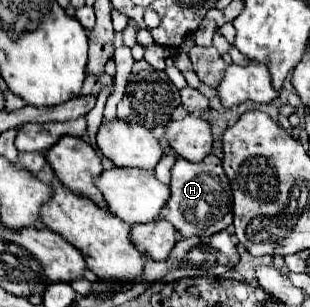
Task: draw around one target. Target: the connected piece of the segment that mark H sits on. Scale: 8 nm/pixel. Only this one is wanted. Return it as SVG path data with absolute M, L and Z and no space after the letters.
M209 154L207 158L195 164L183 158L177 158L175 166L171 168L171 196L169 196L169 202L161 208L159 216L171 222L183 238L191 238L191 236L205 238L231 226L233 196L231 196L229 180L221 166L221 158L217 158L215 154Z

